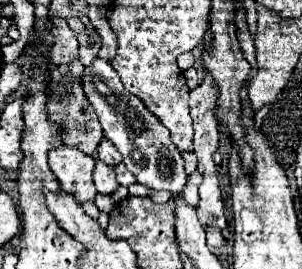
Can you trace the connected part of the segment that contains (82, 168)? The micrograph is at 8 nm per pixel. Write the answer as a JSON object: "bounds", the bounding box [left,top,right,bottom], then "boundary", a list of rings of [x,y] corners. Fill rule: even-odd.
{"bounds":[49,146,97,202],"boundary":[[[69,146],[49,150],[49,168],[55,172],[59,184],[67,192],[75,192],[79,202],[93,200],[97,190],[93,184],[95,160],[85,152]]]}

